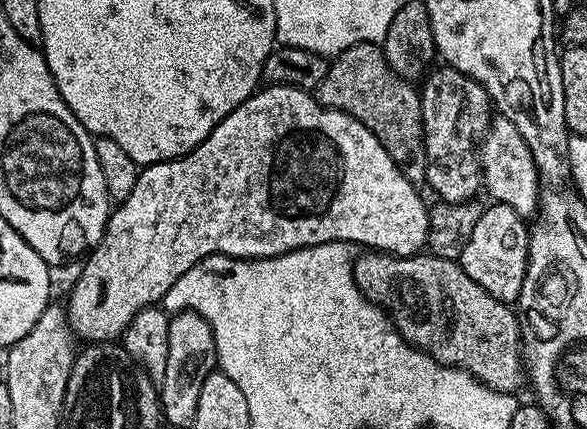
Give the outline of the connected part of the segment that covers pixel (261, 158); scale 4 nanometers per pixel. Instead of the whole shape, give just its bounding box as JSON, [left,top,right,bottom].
[65,85,429,343]

